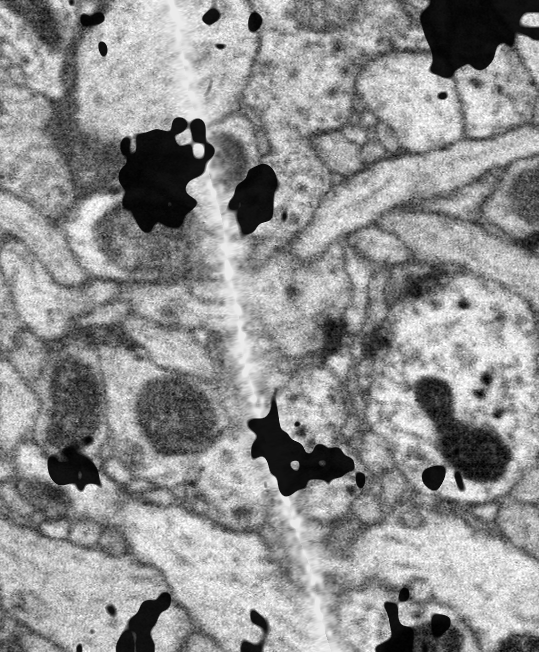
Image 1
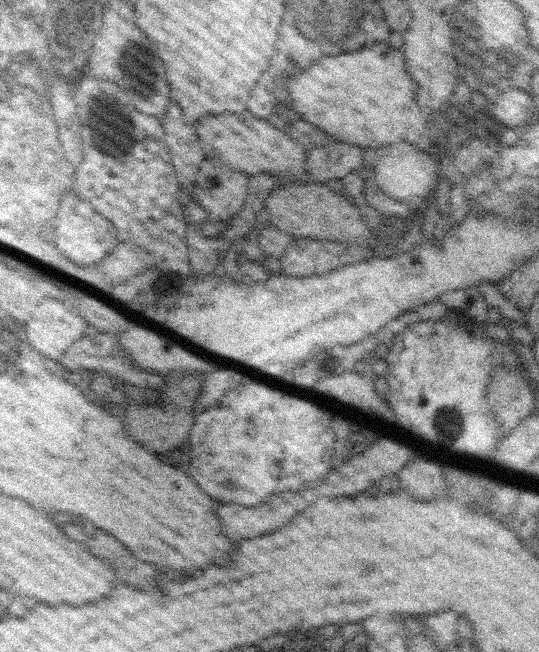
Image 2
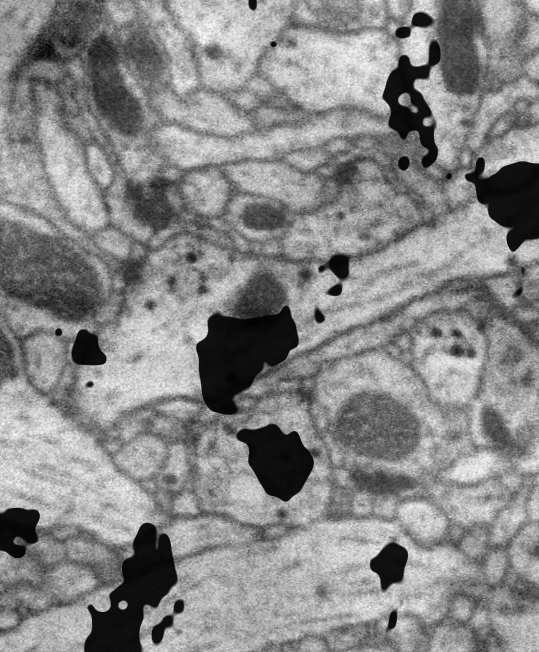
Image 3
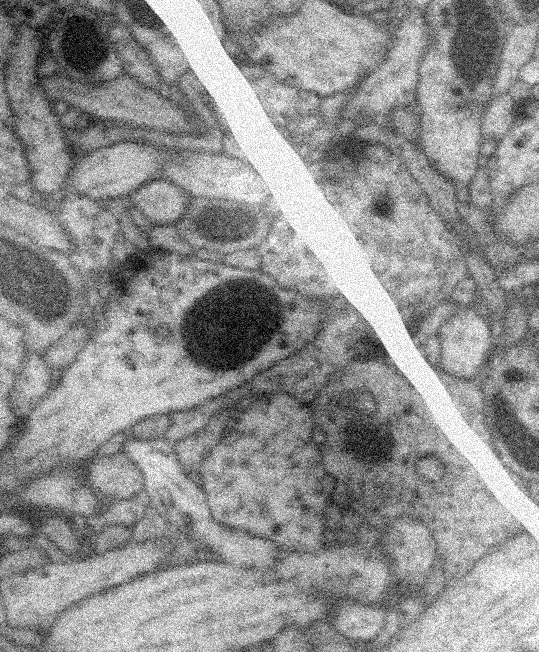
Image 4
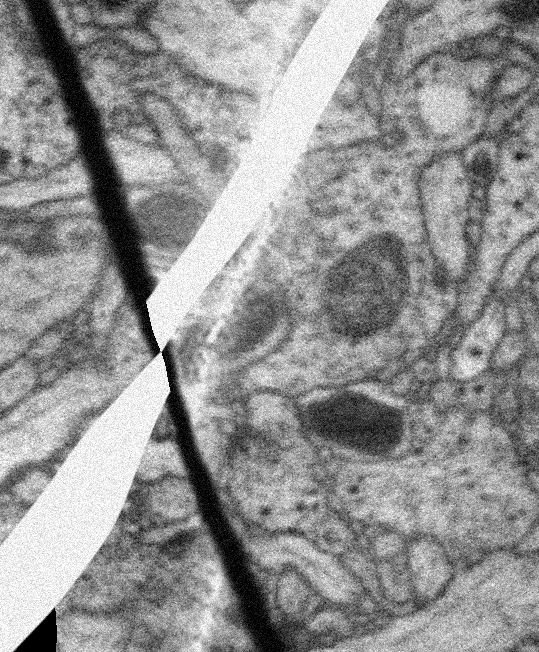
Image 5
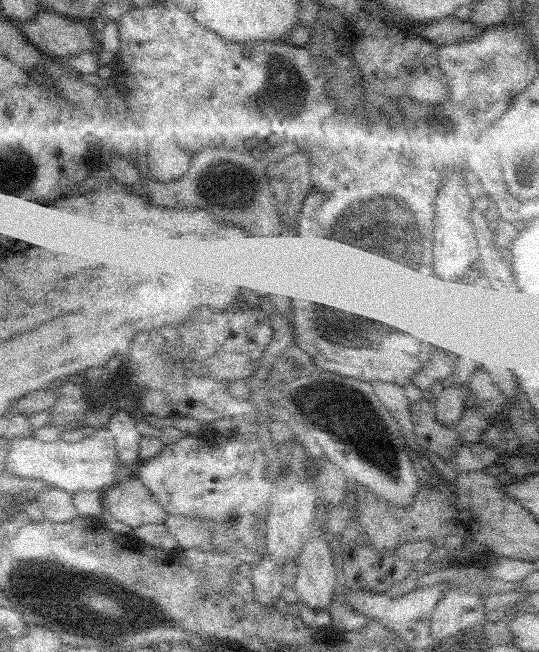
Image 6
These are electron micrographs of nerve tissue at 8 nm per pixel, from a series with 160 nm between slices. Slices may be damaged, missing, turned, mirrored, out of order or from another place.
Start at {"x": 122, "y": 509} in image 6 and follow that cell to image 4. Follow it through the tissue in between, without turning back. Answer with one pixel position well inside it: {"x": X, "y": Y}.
{"x": 118, "y": 476}

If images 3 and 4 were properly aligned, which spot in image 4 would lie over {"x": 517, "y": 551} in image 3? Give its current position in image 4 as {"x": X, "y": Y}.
{"x": 509, "y": 557}

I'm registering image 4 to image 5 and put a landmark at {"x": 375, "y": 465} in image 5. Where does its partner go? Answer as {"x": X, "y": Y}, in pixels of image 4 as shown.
{"x": 368, "y": 469}

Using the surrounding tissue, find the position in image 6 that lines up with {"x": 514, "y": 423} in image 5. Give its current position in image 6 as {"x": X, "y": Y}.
{"x": 505, "y": 454}

